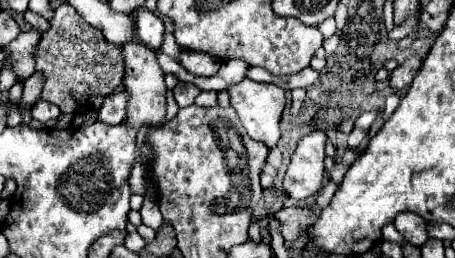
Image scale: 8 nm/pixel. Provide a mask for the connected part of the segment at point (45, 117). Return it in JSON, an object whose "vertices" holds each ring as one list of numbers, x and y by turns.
{"vertices":[[38,100,38,102,32,106,32,118,38,120,38,122,48,122,48,120,58,118,58,116,60,116,60,110,58,110,52,102]]}

